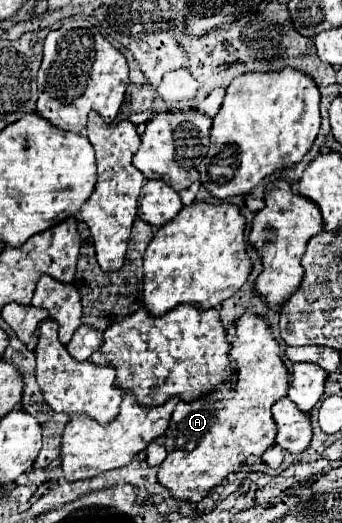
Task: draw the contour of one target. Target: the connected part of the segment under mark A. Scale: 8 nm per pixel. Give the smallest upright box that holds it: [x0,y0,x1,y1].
[159,310,289,502]

